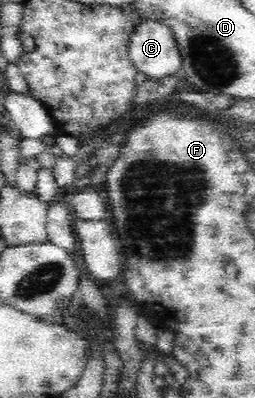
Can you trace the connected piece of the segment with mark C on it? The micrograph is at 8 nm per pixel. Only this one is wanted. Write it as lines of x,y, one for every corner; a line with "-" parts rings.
141,18
140,24
134,26
134,32
130,34
127,47
134,66
148,79
164,79
181,73
182,57
174,31
169,24
162,24
160,18

